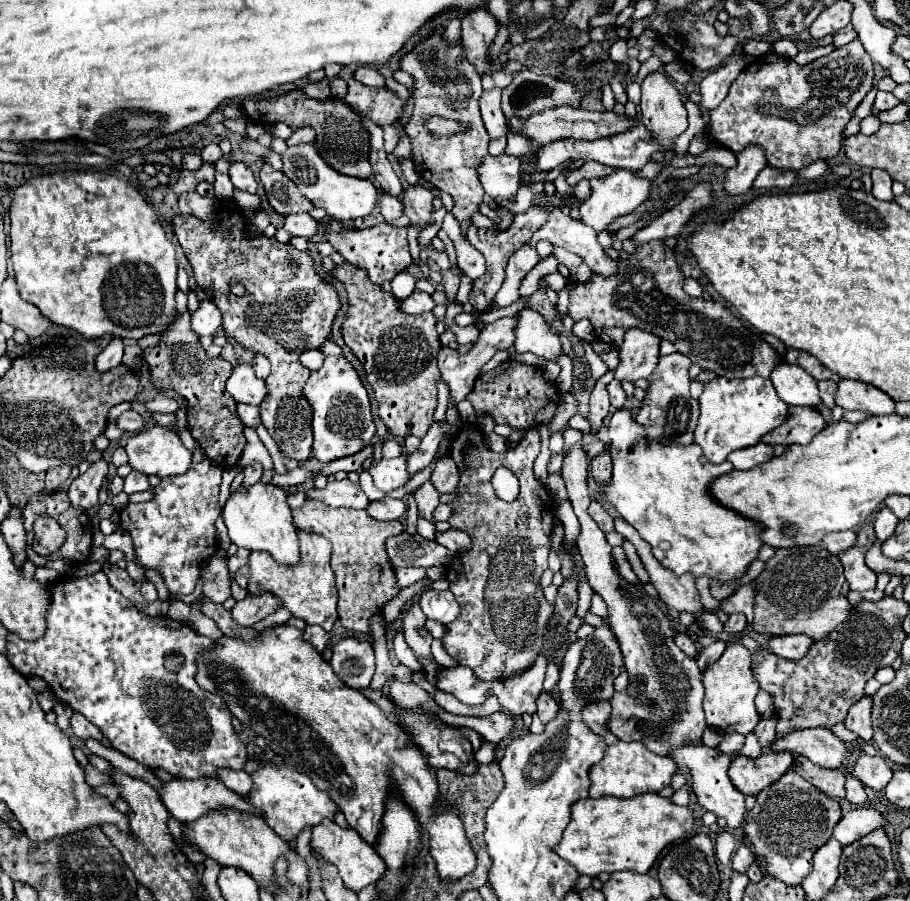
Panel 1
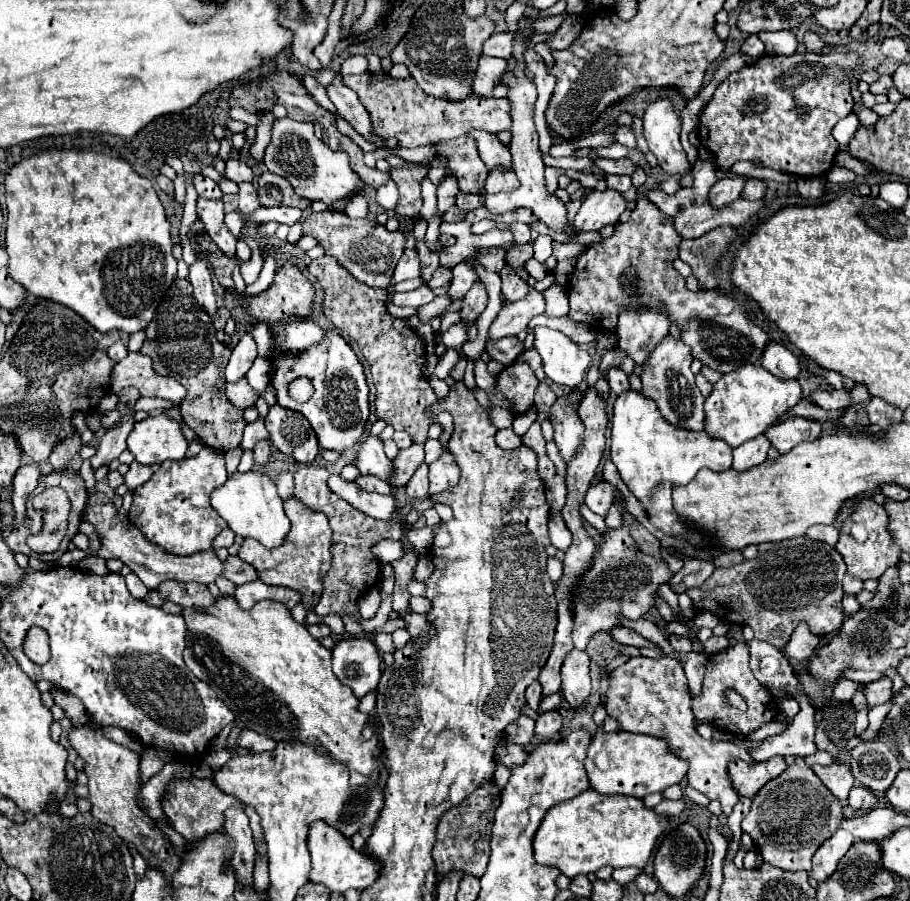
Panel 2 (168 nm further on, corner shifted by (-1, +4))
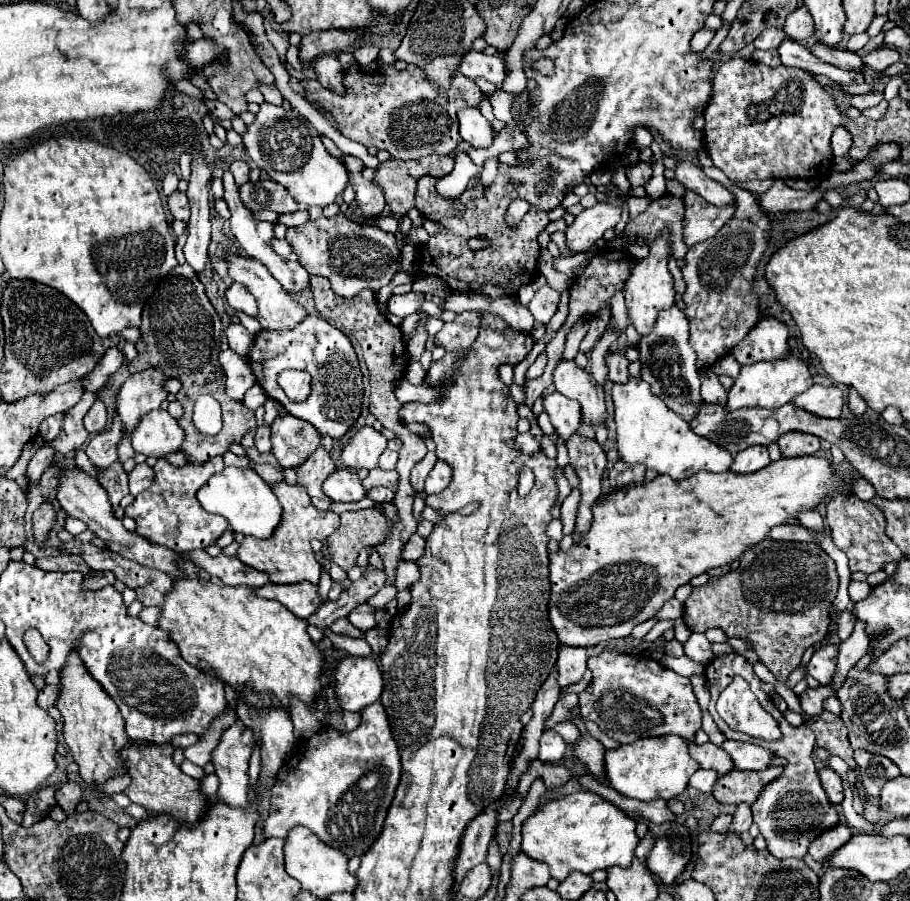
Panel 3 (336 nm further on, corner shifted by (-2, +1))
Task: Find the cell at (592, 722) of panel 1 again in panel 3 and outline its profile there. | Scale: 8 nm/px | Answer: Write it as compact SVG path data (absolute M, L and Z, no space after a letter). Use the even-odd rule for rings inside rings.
M561 645L559 647L559 659L557 659L559 685L567 687L567 685L579 683L587 671L587 659L589 659L587 649Z

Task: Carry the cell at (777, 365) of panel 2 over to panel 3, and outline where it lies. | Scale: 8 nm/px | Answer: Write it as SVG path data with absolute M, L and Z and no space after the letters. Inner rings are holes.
M777 319L759 321L743 341L739 341L733 349L735 359L741 365L773 361L789 355L789 331Z

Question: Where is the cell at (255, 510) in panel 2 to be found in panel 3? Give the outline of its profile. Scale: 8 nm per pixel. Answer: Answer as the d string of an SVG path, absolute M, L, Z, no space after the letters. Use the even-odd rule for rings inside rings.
M225 467L221 473L213 475L197 491L197 499L205 511L225 517L233 531L251 535L257 539L269 539L275 533L277 525L281 523L281 515L283 515L283 509L273 493L273 489L249 467L245 467L245 469Z

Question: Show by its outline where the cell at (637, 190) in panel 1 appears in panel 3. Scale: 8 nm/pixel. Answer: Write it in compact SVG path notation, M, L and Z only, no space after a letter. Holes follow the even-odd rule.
M597 203L575 217L567 227L567 249L575 253L585 253L597 239L603 237L607 229L613 229L621 219L621 207L609 203Z

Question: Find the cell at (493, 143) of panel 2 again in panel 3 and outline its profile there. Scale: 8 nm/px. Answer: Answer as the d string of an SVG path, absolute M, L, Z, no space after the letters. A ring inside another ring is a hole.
M461 109L459 117L459 135L463 141L471 143L471 147L489 147L493 141L491 123L479 113L479 109Z

